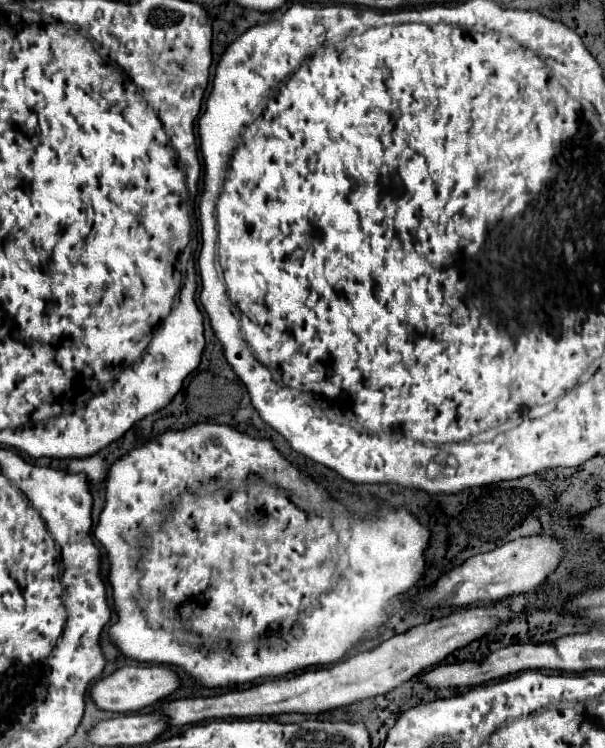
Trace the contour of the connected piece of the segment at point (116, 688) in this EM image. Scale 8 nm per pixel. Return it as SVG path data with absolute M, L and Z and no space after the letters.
M124 666L124 668L116 670L114 674L110 674L106 678L100 678L90 688L90 696L92 696L94 704L100 710L118 712L118 714L130 714L130 712L138 712L138 710L142 710L146 706L152 706L158 700L164 700L178 686L180 686L178 674L172 672L166 666Z

